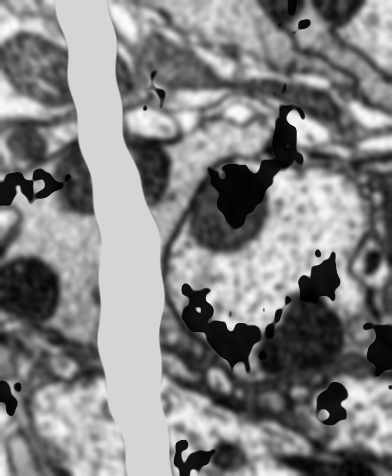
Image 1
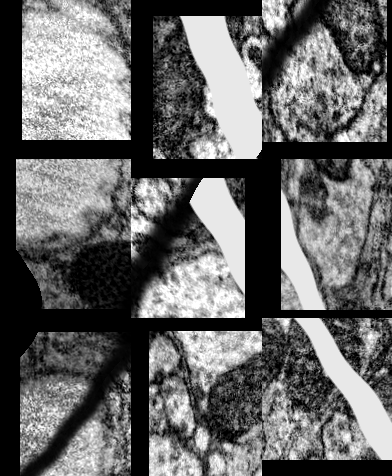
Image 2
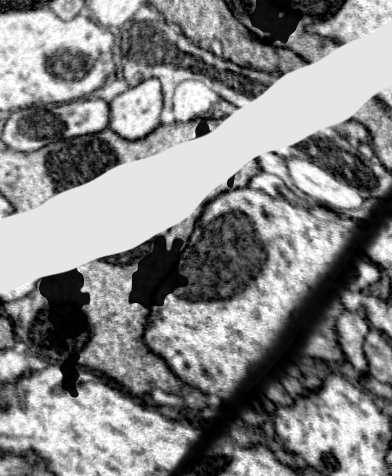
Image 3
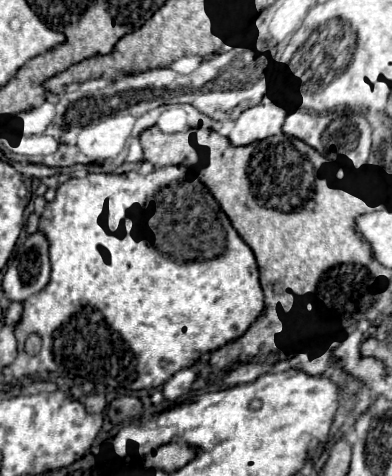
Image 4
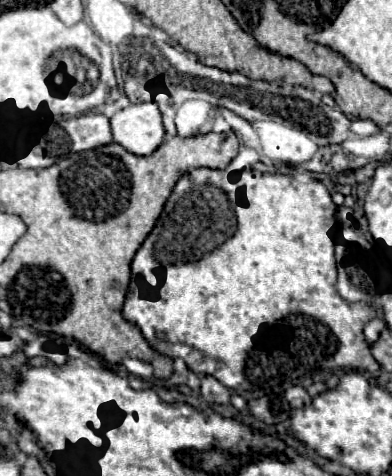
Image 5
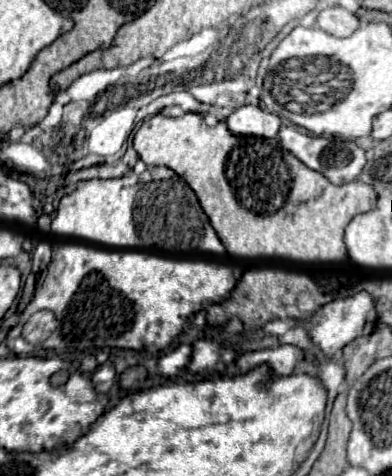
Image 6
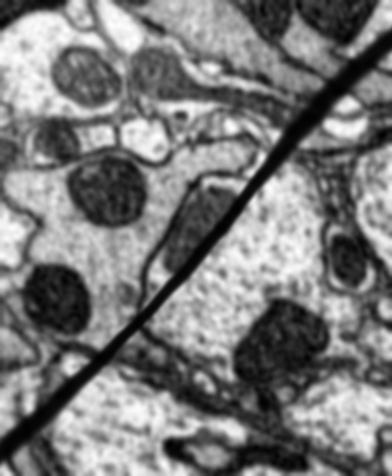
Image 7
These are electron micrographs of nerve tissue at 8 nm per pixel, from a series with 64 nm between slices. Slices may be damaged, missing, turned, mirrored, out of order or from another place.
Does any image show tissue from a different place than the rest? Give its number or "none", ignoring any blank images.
2

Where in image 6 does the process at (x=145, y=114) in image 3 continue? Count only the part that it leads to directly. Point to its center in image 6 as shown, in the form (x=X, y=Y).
(x=252, y=121)

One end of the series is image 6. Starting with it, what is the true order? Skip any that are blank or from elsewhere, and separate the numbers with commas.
6, 1, 4, 7, 5, 3

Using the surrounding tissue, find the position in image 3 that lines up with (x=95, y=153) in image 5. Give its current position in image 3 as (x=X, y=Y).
(x=86, y=135)

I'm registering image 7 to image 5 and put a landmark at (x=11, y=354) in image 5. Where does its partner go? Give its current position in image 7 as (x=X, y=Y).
(x=27, y=369)

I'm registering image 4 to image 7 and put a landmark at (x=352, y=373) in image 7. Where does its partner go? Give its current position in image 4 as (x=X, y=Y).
(x=25, y=389)

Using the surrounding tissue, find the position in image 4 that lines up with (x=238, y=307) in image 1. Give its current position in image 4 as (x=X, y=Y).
(x=164, y=311)

